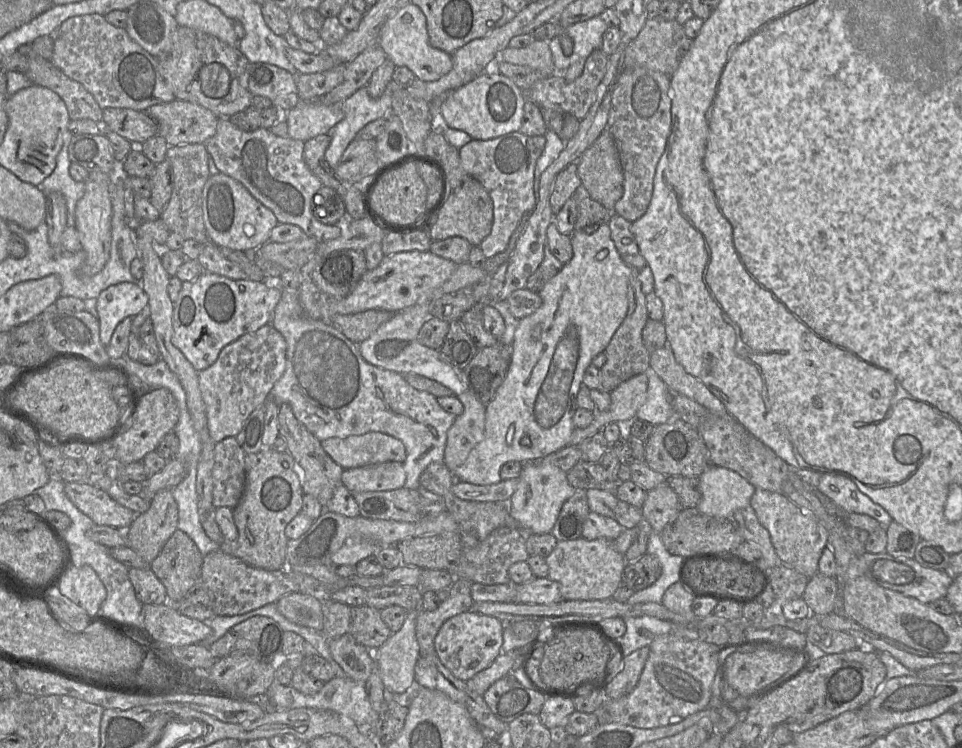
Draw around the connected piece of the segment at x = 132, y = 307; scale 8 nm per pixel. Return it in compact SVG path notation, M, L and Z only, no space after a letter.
M122 282L103 290L96 303L102 345L109 344L120 322L138 315L147 305L148 297L136 283Z

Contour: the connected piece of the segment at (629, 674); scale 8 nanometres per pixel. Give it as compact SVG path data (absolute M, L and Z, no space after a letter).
M648 646L625 655L621 668L613 674L603 689L604 696L610 699L618 699L630 693L640 678L648 655Z

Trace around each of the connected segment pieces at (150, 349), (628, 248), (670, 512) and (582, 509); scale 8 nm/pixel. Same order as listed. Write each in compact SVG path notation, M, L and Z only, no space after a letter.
M151 319L142 324L139 334L130 333L126 356L145 366L153 365L161 359Z
M613 212L608 224L611 228L611 238L623 261L637 270L646 266L647 262L641 254L631 230L632 222Z
M665 483L646 493L641 513L643 519L650 524L653 532L660 533L681 509L682 505L678 495Z
M575 489L572 496L563 503L551 534L558 541L582 537L583 523L589 512L586 490Z

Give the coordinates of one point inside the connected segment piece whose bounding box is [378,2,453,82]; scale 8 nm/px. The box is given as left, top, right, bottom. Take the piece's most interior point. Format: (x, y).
(403, 37)

